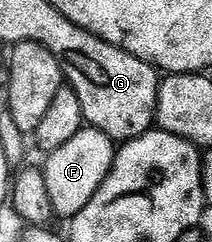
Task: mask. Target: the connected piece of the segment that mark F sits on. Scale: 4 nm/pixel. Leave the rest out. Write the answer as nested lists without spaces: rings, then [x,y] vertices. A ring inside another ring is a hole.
[[[84,125],[70,141],[44,159],[46,161],[42,163],[42,170],[46,177],[46,189],[50,193],[50,205],[54,205],[57,216],[74,216],[90,205],[90,197],[98,193],[102,181],[106,181],[110,173],[117,150],[117,144],[106,137],[106,133]]]

